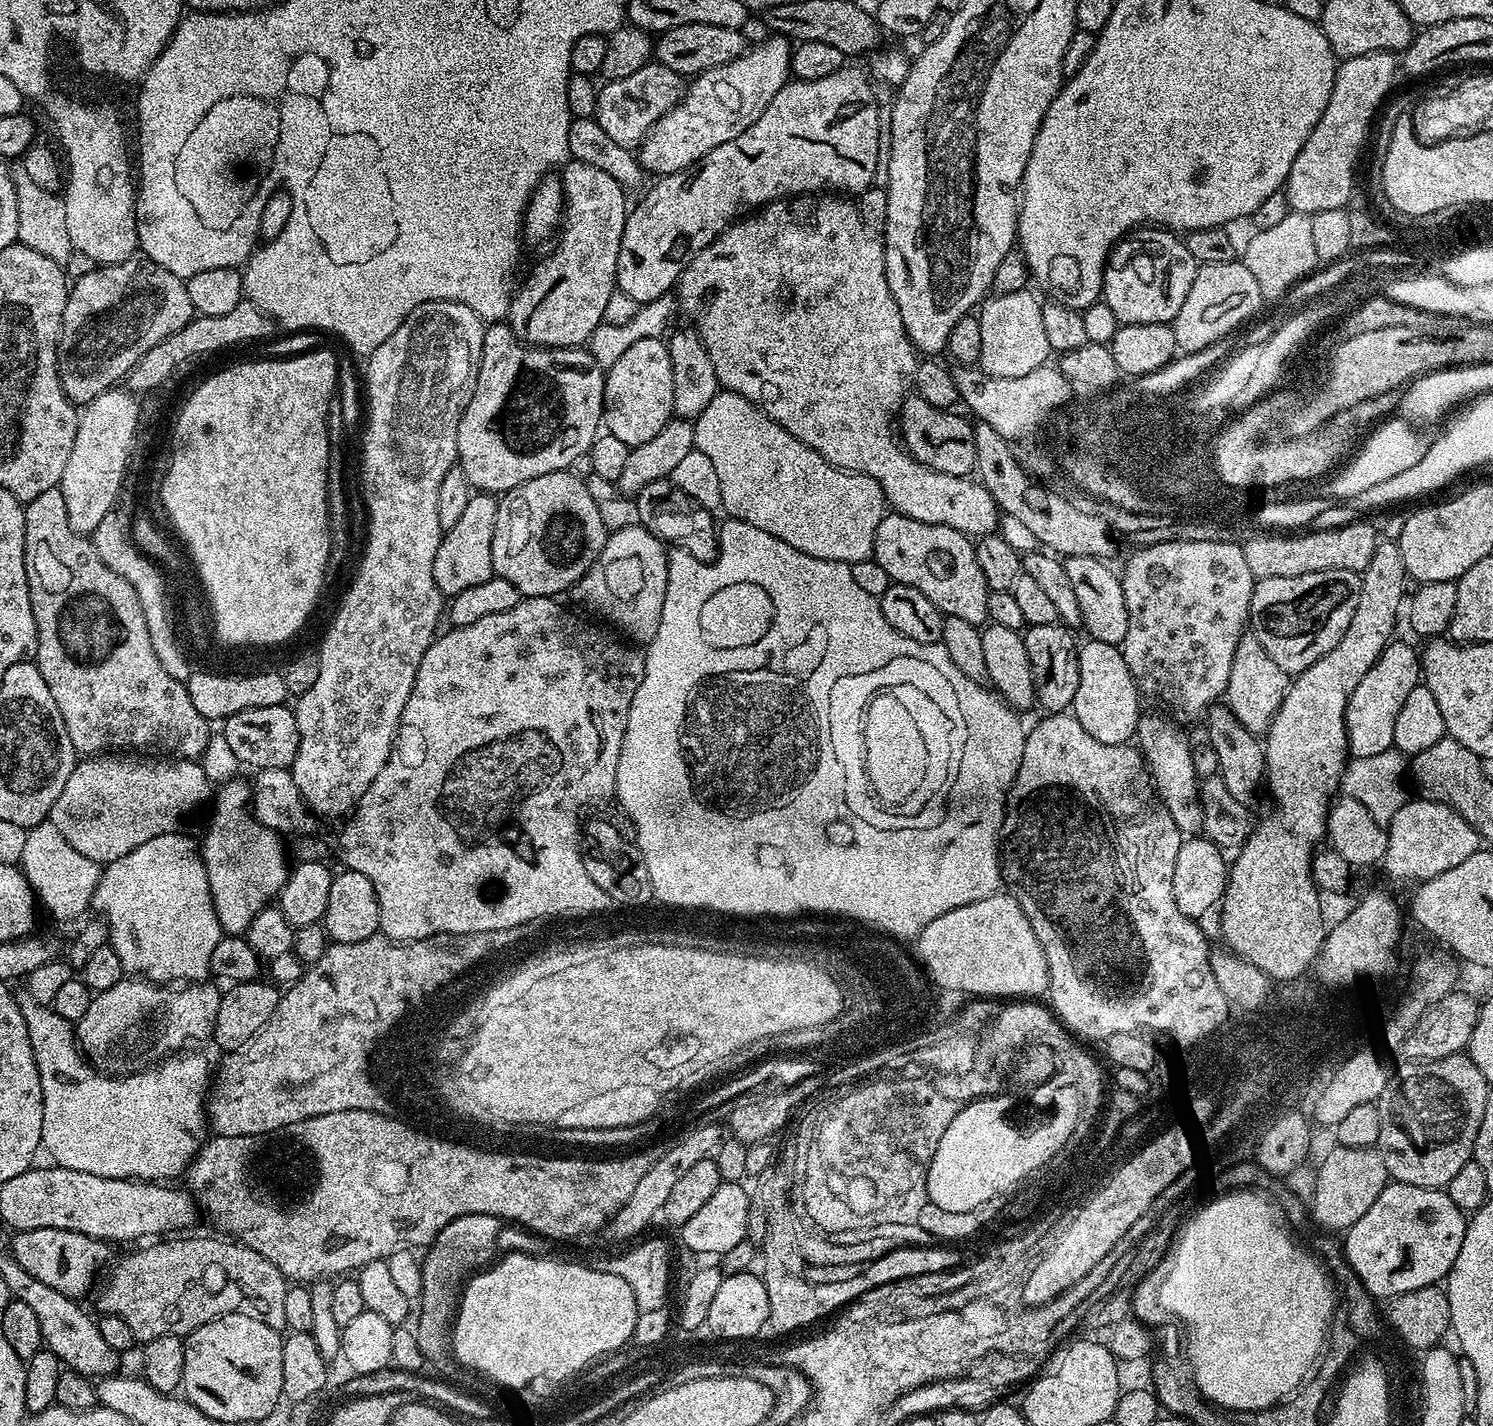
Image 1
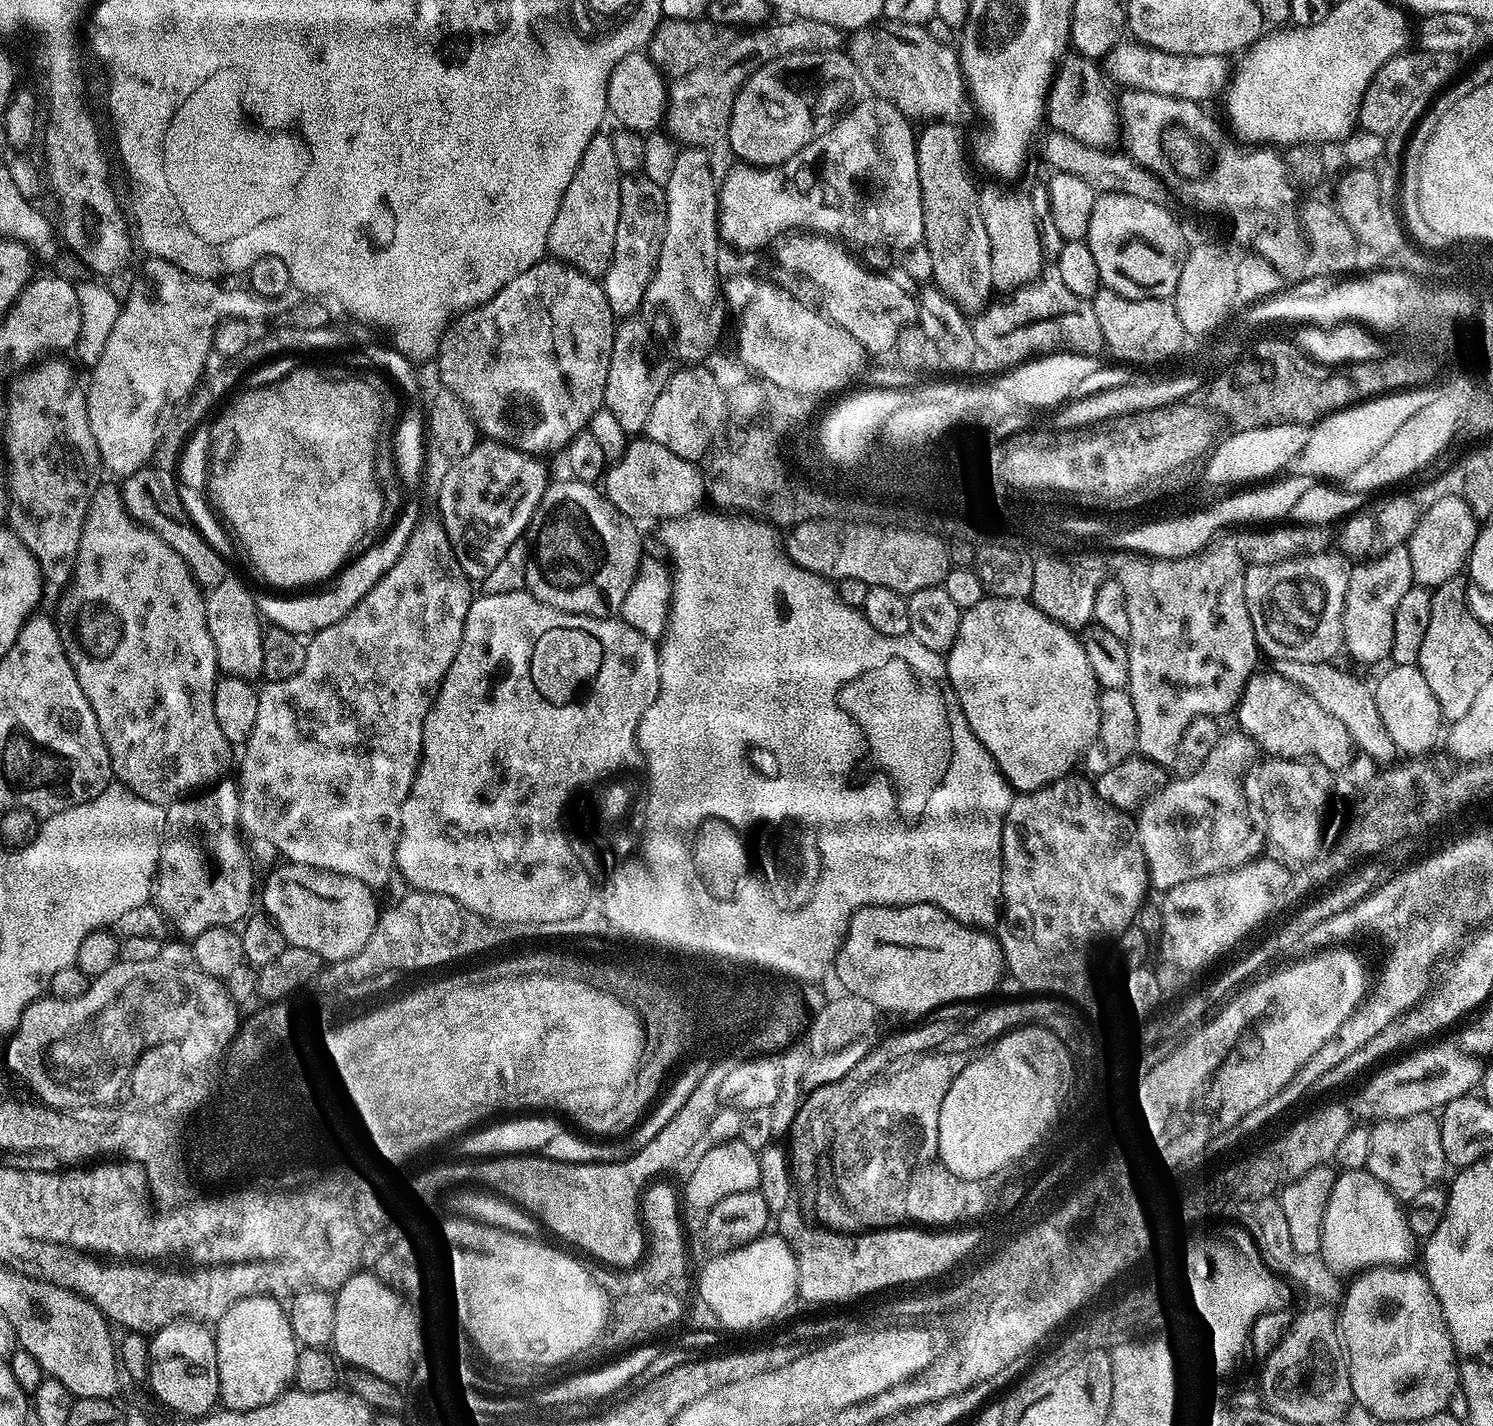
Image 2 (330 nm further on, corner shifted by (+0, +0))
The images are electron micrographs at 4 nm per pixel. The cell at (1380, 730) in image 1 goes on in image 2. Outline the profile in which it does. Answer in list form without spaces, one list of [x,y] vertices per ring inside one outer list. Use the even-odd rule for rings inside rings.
[[[1257,670],[1244,683],[1244,693],[1234,713],[1240,719],[1239,731],[1243,732],[1257,749],[1269,752],[1277,760],[1302,760],[1311,758],[1339,774],[1354,755],[1354,745],[1346,726],[1338,718],[1326,714],[1310,694],[1306,694],[1294,682],[1286,682],[1271,670]]]

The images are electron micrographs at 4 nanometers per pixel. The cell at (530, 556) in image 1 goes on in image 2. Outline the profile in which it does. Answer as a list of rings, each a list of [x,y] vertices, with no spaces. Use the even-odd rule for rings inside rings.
[[[573,478],[553,479],[532,515],[528,565],[526,566],[526,588],[534,598],[563,612],[577,612],[603,620],[615,617],[620,611],[626,594],[640,569],[646,549],[640,541],[640,532],[629,517],[620,513],[596,484],[587,484]]]

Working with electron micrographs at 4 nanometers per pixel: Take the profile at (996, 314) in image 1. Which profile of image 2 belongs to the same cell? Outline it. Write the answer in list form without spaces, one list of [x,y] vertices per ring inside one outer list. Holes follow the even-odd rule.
[[[996,184],[983,185],[979,189],[982,221],[986,224],[990,238],[990,266],[992,267],[992,287],[1008,294],[1017,288],[1041,279],[1046,257],[1040,245],[1038,226],[1030,207],[1030,198],[1012,188],[999,188]]]

